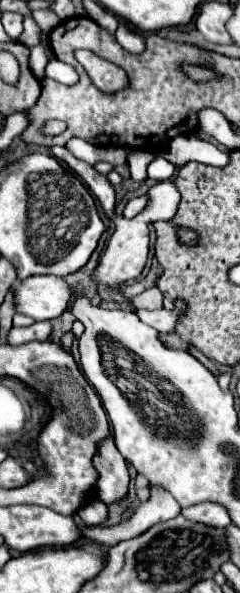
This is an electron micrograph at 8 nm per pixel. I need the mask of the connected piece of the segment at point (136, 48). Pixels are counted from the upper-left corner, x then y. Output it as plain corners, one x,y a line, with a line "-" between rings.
119,25
117,33
115,33
115,39
117,39
117,43
119,43
125,51
129,51
129,53
135,53
135,55
137,55
137,53
141,53
141,51
145,49
145,39
143,39
143,35
127,29
125,25

